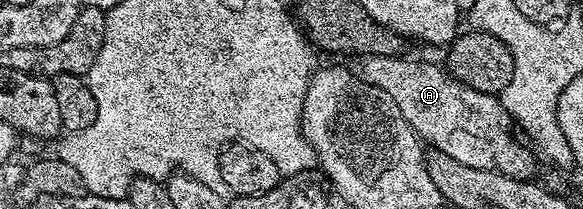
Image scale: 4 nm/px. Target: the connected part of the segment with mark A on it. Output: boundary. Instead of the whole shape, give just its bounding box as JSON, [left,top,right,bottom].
[358,56,537,181]

